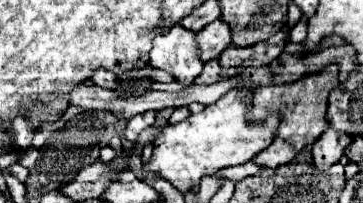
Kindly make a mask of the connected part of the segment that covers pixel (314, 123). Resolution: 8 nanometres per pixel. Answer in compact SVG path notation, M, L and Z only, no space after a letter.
M329 65L327 69L323 69L317 75L307 75L305 79L299 79L295 83L285 83L285 85L267 85L267 87L259 87L255 89L255 95L251 99L251 111L247 113L247 119L255 119L255 121L263 121L269 113L277 113L281 115L281 125L273 135L273 143L261 151L259 155L255 155L253 163L259 167L281 167L285 163L289 163L301 149L305 149L307 145L313 145L315 139L319 139L319 135L329 127L329 123L325 121L325 113L327 113L327 97L329 91L339 85L337 79L339 71L337 65Z

